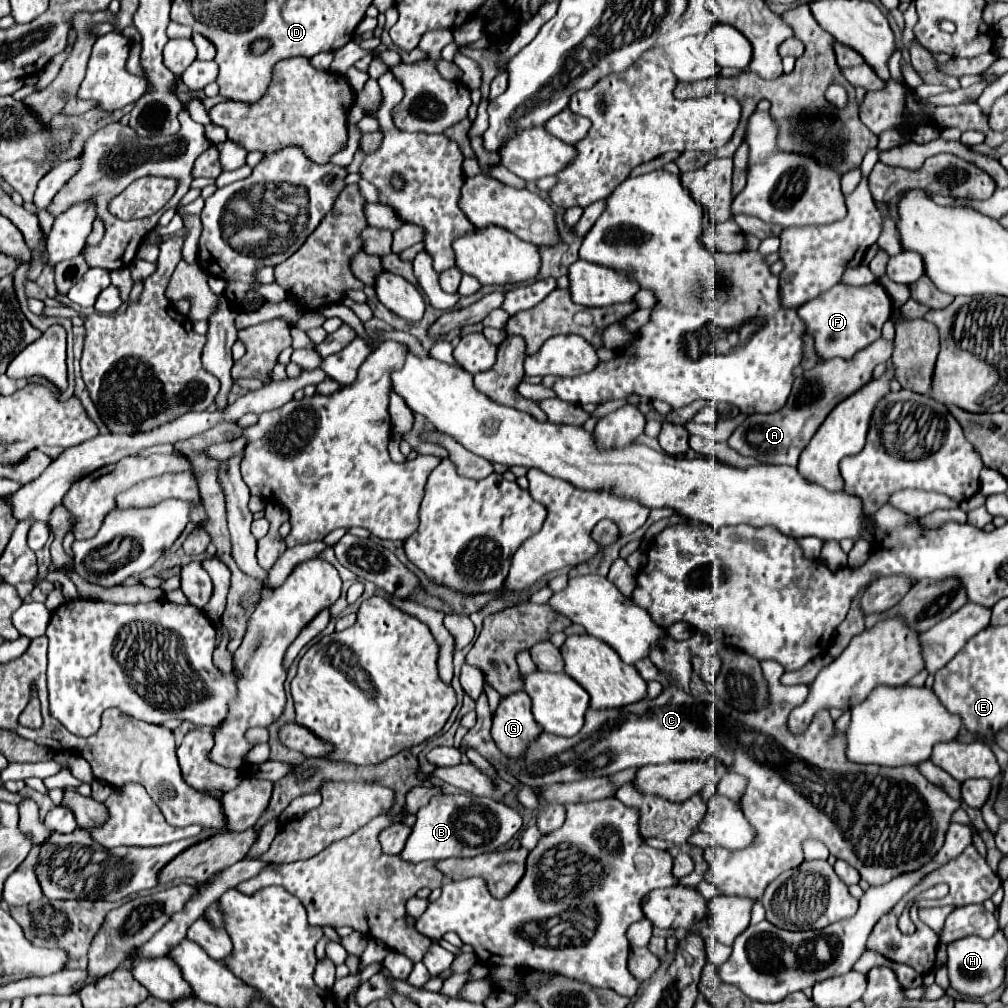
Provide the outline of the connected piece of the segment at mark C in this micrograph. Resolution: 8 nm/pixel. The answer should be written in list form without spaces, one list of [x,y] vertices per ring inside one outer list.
[[[697,632],[693,638],[685,642],[665,638],[665,646],[657,646],[657,650],[653,650],[649,658],[655,664],[655,668],[669,680],[657,698],[647,696],[635,704],[613,708],[613,710],[589,708],[585,714],[585,726],[581,728],[581,734],[575,734],[573,738],[541,734],[525,758],[509,760],[511,774],[519,782],[537,788],[537,786],[555,784],[555,782],[573,782],[581,778],[615,774],[615,772],[621,772],[627,768],[639,768],[645,764],[691,762],[691,760],[705,762],[707,758],[713,758],[713,760],[719,758],[725,764],[727,772],[743,774],[747,778],[747,788],[745,788],[745,794],[739,798],[739,806],[745,818],[753,822],[753,828],[757,830],[757,842],[753,842],[753,846],[745,850],[735,852],[725,850],[725,848],[704,849],[703,857],[709,862],[705,880],[715,884],[725,894],[733,894],[741,898],[745,896],[751,900],[761,900],[765,888],[779,874],[783,874],[785,870],[797,868],[803,862],[803,842],[809,838],[823,842],[835,858],[851,864],[861,874],[861,878],[867,880],[871,886],[881,886],[901,874],[915,872],[927,866],[945,844],[945,834],[951,824],[951,816],[953,816],[953,822],[961,822],[961,824],[971,822],[965,810],[959,808],[959,800],[953,800],[941,788],[931,784],[919,772],[919,764],[883,768],[875,764],[857,764],[857,762],[847,760],[843,738],[841,736],[831,738],[833,720],[829,718],[829,712],[825,710],[817,714],[817,718],[813,718],[813,726],[809,726],[809,730],[801,734],[801,738],[793,738],[793,734],[785,734],[785,714],[789,714],[789,710],[795,704],[801,704],[805,700],[807,686],[781,686],[779,670],[783,668],[773,660],[761,662],[763,676],[767,680],[769,702],[759,710],[741,712],[729,706],[723,698],[713,694],[709,688],[699,696],[689,694],[687,686],[691,684],[691,678],[693,678],[693,668],[689,660],[695,652],[701,652],[703,646],[705,646],[705,634],[701,632]]]

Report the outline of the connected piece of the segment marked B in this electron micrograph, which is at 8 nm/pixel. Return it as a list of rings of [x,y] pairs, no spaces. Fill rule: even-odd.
[[[453,794],[433,796],[427,806],[417,810],[417,820],[401,852],[401,858],[411,862],[421,860],[443,860],[443,858],[469,858],[481,852],[493,852],[507,844],[521,828],[521,816],[517,810],[505,806],[503,802],[491,798],[465,796],[463,808],[461,800]]]

